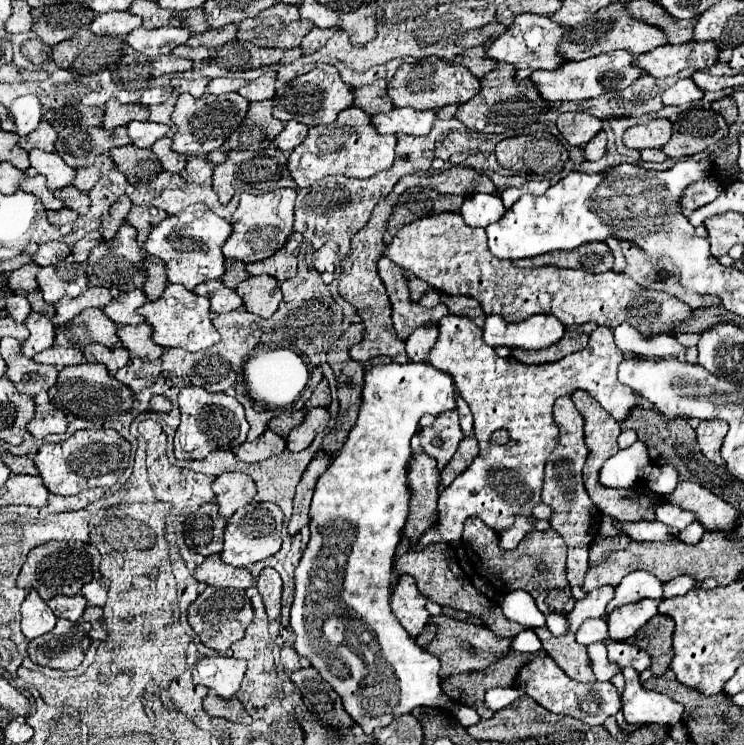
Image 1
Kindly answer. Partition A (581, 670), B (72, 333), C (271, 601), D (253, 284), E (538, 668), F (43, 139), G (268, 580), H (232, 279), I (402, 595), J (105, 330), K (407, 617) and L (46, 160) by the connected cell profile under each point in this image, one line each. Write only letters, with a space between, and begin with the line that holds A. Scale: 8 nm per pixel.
A
B J
C G
D
E
F
H
I K
L

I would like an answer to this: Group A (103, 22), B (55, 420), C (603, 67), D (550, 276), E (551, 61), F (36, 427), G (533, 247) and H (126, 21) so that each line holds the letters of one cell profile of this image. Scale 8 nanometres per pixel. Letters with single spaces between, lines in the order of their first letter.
A H
B F
C
D
E
G

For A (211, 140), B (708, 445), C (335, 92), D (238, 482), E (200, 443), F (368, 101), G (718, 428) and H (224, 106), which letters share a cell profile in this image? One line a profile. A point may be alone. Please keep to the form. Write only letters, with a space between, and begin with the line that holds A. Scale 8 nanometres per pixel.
A H
B G
C
D
E
F

